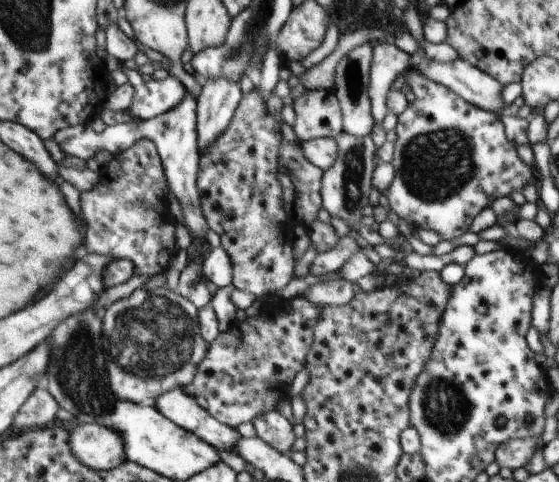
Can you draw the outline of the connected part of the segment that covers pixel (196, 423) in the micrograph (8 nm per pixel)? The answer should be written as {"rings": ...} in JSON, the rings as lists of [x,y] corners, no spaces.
{"rings":[[[174,388],[162,394],[157,398],[155,406],[166,418],[187,431],[192,431],[216,449],[234,453],[236,442],[242,438],[238,430],[210,416],[210,413],[194,400],[194,396],[186,394],[183,388]]]}

